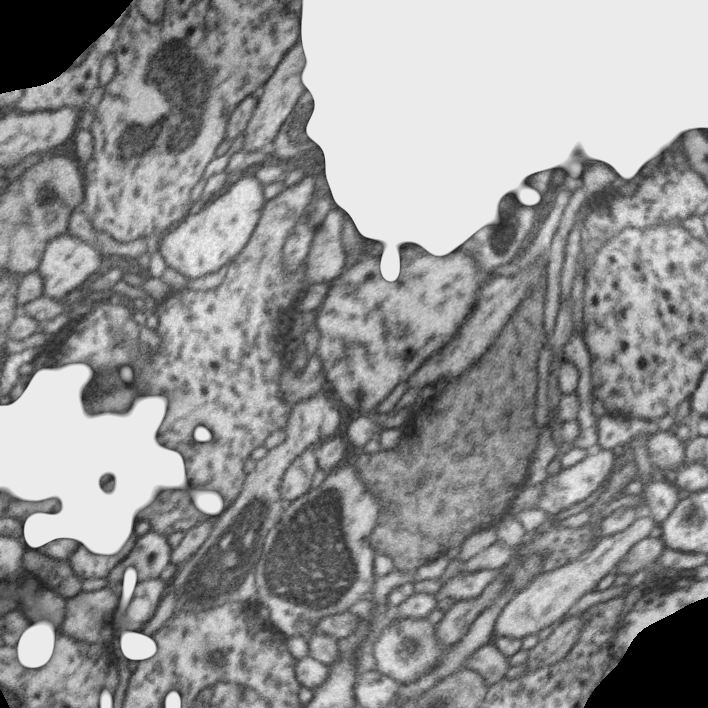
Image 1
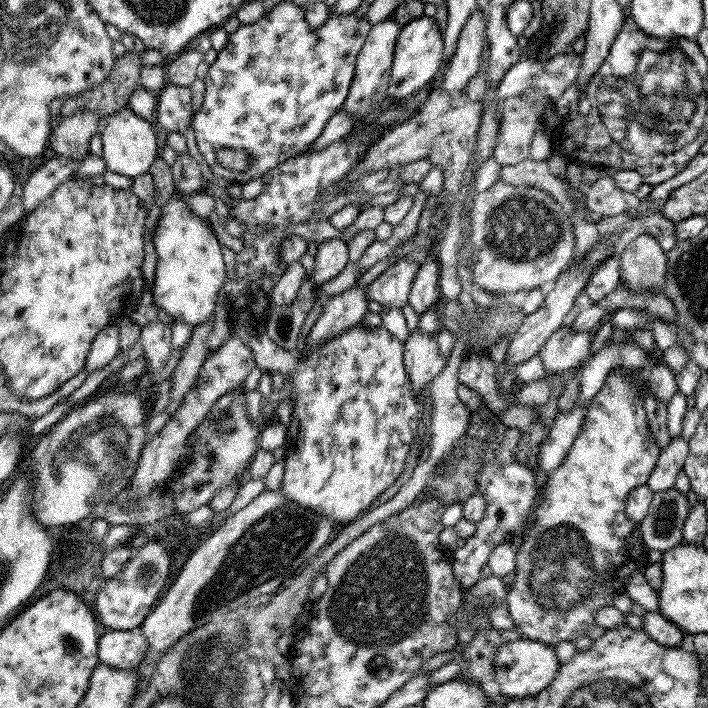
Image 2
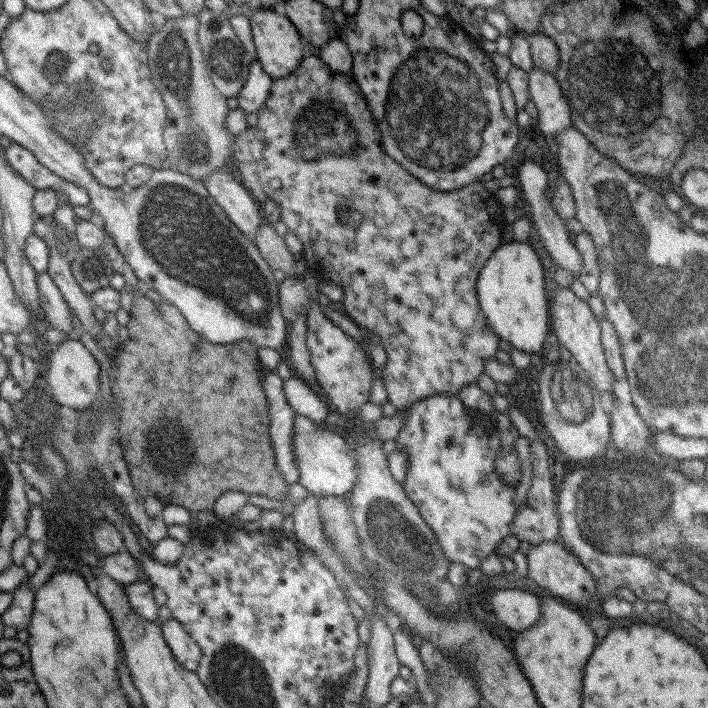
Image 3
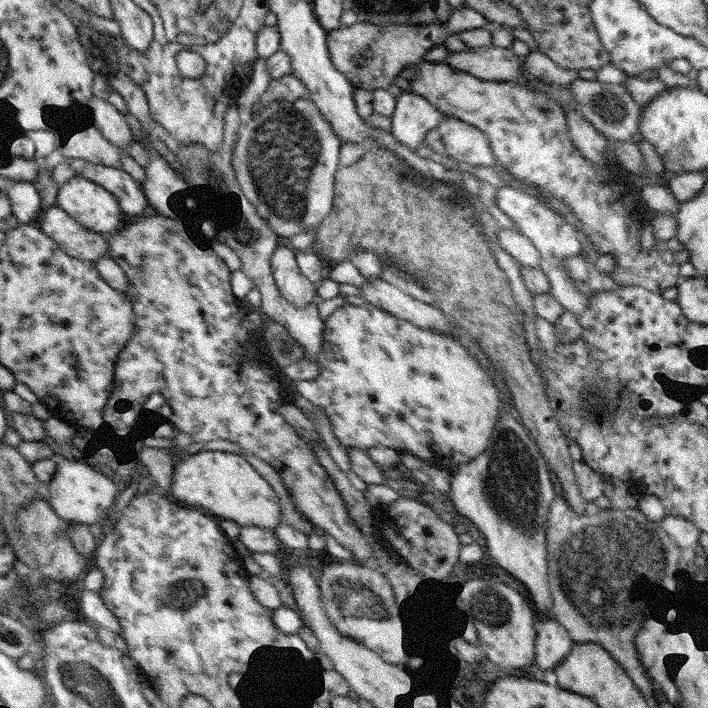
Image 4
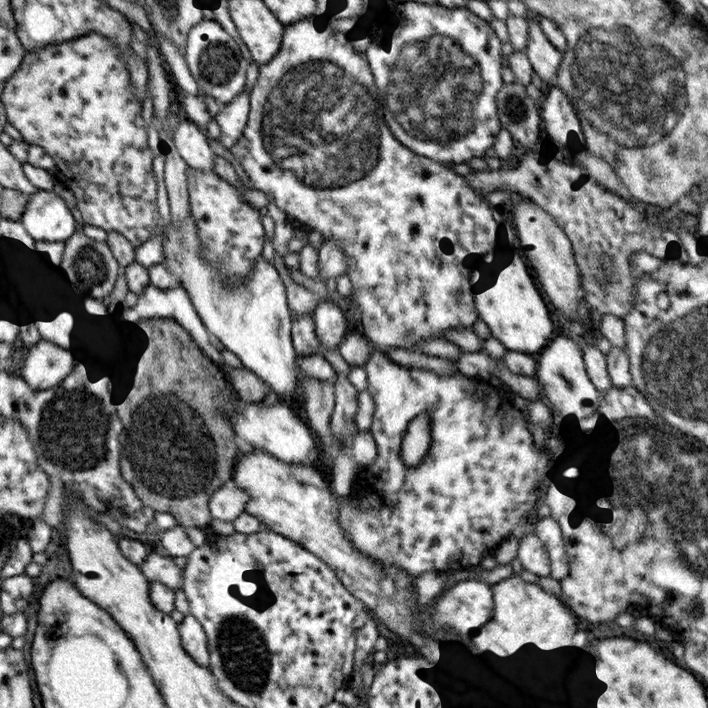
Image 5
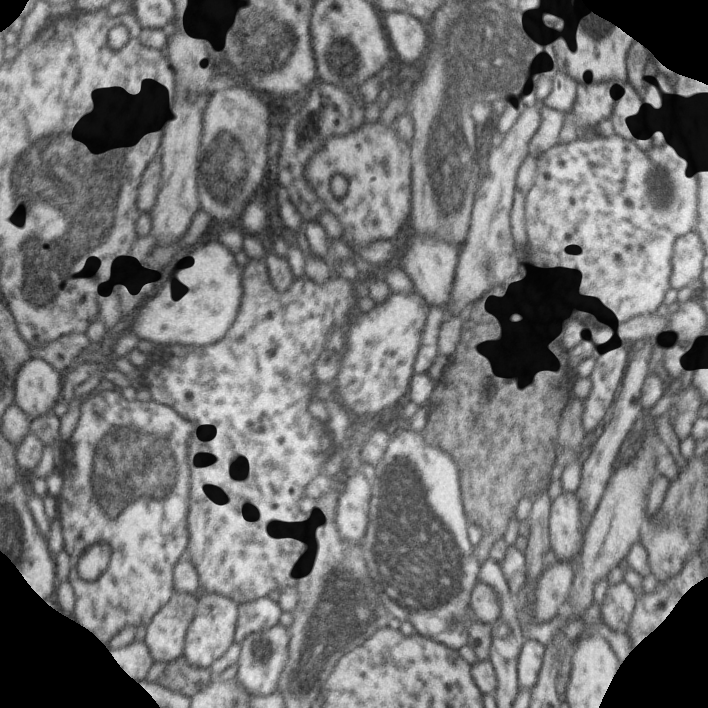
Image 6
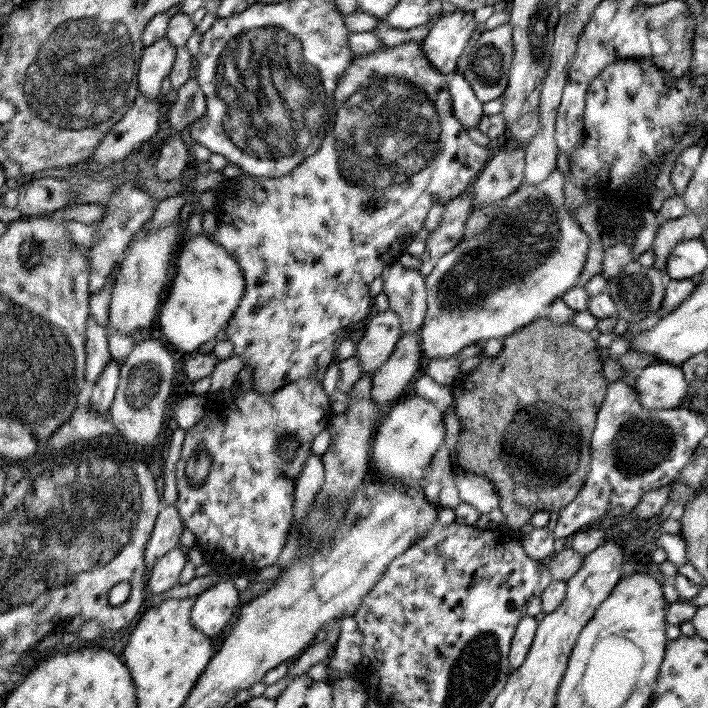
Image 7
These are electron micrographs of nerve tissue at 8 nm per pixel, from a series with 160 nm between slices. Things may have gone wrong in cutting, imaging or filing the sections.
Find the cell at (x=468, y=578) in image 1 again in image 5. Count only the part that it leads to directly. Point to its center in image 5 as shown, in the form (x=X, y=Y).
(x=45, y=366)

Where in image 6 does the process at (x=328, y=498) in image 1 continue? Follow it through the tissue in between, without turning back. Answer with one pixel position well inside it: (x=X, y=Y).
(x=421, y=557)

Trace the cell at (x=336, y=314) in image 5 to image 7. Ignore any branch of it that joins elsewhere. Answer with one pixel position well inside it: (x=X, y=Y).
(x=380, y=336)

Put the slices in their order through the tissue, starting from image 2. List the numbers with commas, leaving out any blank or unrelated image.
2, 4, 1, 6, 3, 7, 5

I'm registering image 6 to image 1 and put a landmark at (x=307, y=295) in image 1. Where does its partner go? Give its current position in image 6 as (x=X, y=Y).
(x=310, y=338)

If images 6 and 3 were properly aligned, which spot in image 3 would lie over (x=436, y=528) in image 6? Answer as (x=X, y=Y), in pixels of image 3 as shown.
(x=185, y=272)

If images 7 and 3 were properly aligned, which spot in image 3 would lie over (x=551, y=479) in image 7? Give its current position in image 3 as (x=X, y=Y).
(x=159, y=478)

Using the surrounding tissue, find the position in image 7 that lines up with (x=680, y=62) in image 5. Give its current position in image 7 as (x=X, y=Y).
(x=28, y=46)

